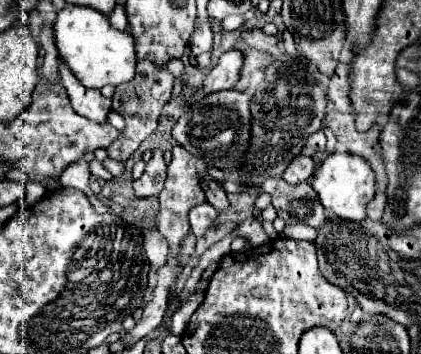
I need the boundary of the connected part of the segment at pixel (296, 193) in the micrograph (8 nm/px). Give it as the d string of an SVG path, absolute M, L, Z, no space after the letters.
M271 177L263 185L251 189L267 191L273 199L277 215L287 223L301 221L315 229L325 223L323 205L319 203L319 197L307 181L299 185L289 185L283 177Z

